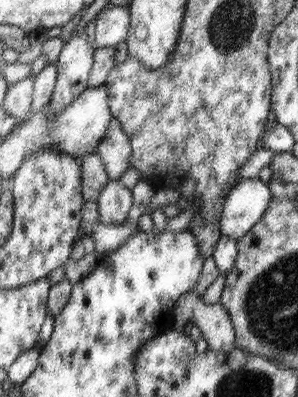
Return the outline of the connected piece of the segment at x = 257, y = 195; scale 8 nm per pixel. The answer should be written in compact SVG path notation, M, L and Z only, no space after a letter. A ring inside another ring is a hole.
M259 177L241 180L223 200L218 223L221 234L236 240L242 238L261 221L274 198L270 184Z

